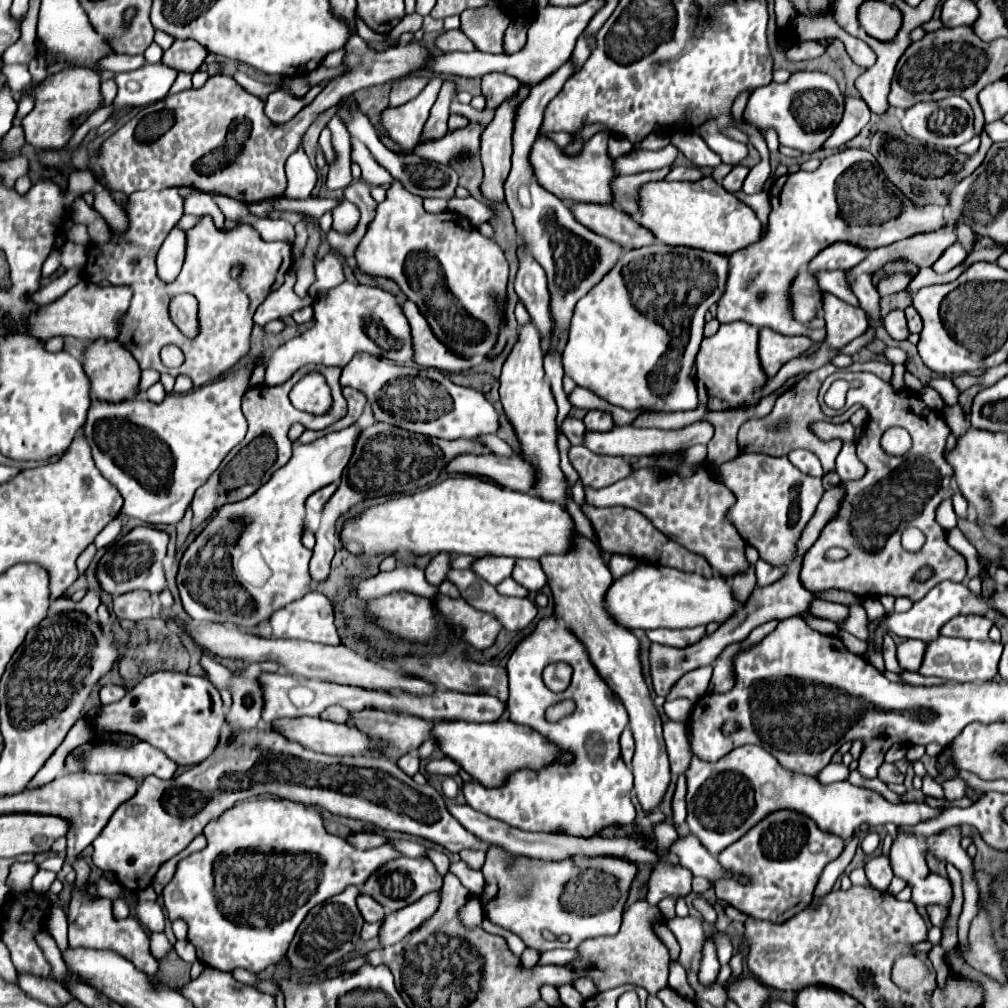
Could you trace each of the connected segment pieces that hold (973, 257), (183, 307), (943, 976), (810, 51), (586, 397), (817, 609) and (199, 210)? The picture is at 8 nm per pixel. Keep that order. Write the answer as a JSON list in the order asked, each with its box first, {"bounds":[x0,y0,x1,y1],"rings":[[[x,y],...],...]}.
[{"bounds":[964,245,1005,266],"rings":[[[996,245],[993,247],[988,247],[983,249],[976,248],[966,257],[964,263],[970,266],[978,261],[996,262],[998,257],[1002,253],[1004,253],[1004,251],[1005,251],[1004,245]]]},{"bounds":[168,294,198,338],"rings":[[[181,294],[172,298],[168,312],[186,338],[198,336],[198,300],[193,295]]]},{"bounds":[930,946,948,988],"rings":[[[934,946],[932,952],[930,952],[930,962],[934,964],[934,970],[938,974],[938,986],[944,988],[946,986],[946,980],[948,980],[948,966],[946,966],[946,952],[942,946]]]},{"bounds":[786,42,826,60],"rings":[[[794,42],[792,48],[786,52],[786,60],[810,60],[810,58],[818,58],[826,52],[824,46],[820,46],[818,42]]]},{"bounds":[568,386,610,410],"rings":[[[580,386],[568,396],[568,400],[572,402],[572,406],[576,406],[576,408],[586,408],[586,410],[590,410],[590,408],[606,410],[606,408],[610,406],[610,402],[606,402],[604,398],[596,396],[596,394],[590,392],[590,390],[584,390],[584,388],[580,388]]]},{"bounds":[810,596,846,622],"rings":[[[818,596],[812,598],[810,602],[810,612],[820,616],[820,618],[828,618],[832,622],[838,622],[842,618],[846,618],[846,608],[842,604],[834,604],[834,602],[828,602],[828,600],[820,600]]]},{"bounds":[184,194,224,230],"rings":[[[192,194],[184,200],[184,214],[204,216],[210,214],[214,218],[214,224],[222,230],[224,228],[224,216],[220,214],[220,208],[214,204],[210,194]]]}]

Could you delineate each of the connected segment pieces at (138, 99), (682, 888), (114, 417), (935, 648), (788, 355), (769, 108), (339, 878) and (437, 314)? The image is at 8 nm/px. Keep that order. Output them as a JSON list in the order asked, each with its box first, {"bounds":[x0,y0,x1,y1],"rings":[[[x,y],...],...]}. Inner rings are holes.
[{"bounds":[86,64,176,128],"rings":[[[146,64],[146,66],[142,66],[138,70],[132,70],[132,72],[120,72],[120,74],[116,74],[116,84],[118,84],[120,94],[116,96],[114,104],[110,108],[102,108],[102,110],[94,112],[86,120],[86,124],[90,128],[104,124],[110,118],[110,114],[120,106],[148,106],[148,104],[154,104],[154,102],[162,100],[168,94],[174,80],[176,80],[176,70],[168,68],[164,64]],[[130,82],[136,82],[138,88],[128,90]]]},{"bounds":[648,860,692,904],"rings":[[[656,860],[648,882],[648,904],[658,904],[666,896],[688,896],[692,892],[692,872],[668,860]]]},{"bounds":[84,364,256,524],"rings":[[[248,364],[228,372],[224,378],[214,380],[206,386],[190,390],[188,394],[168,394],[160,404],[150,400],[124,400],[118,404],[108,404],[94,400],[88,410],[88,420],[84,424],[84,434],[92,446],[94,462],[102,476],[114,484],[122,498],[122,514],[138,518],[146,524],[178,524],[192,502],[196,488],[200,488],[210,474],[220,466],[226,454],[244,440],[246,418],[240,408],[240,400],[248,388],[252,370],[256,364]]]},{"bounds":[918,636,1002,682],"rings":[[[940,636],[934,642],[926,642],[924,660],[918,672],[924,676],[938,676],[954,682],[988,682],[998,674],[1000,654],[1002,654],[1000,642],[992,642],[992,640],[976,642],[976,640]]]},{"bounds":[758,328,812,376],"rings":[[[770,328],[760,330],[758,338],[758,358],[766,376],[774,376],[780,366],[792,358],[798,358],[812,346],[808,336],[782,336],[780,332],[770,332]]]},{"bounds":[744,70,844,154],"rings":[[[800,70],[794,72],[786,82],[770,82],[762,88],[756,88],[750,94],[750,100],[744,110],[744,120],[756,126],[758,130],[776,130],[780,144],[796,148],[804,154],[812,154],[822,148],[830,138],[844,114],[844,96],[836,80],[822,72]]]},{"bounds":[162,798,400,974],"rings":[[[256,798],[234,804],[204,828],[208,846],[180,860],[172,882],[166,884],[162,892],[168,916],[178,916],[188,924],[188,940],[196,946],[198,960],[204,966],[222,972],[244,968],[258,974],[270,964],[278,964],[286,958],[290,942],[308,910],[340,894],[350,884],[360,888],[376,868],[400,856],[390,844],[372,850],[356,850],[344,838],[326,832],[322,822],[318,808],[284,798]]]},{"bounds":[354,182,508,358],"rings":[[[392,182],[392,186],[386,190],[386,200],[378,204],[376,216],[368,224],[354,258],[362,272],[392,278],[408,296],[408,300],[416,302],[432,330],[452,330],[452,350],[456,354],[466,358],[486,356],[490,348],[496,344],[500,324],[500,302],[496,302],[494,296],[498,296],[498,300],[504,300],[506,296],[508,262],[504,258],[502,248],[492,238],[482,236],[466,220],[466,216],[458,216],[458,212],[450,210],[440,214],[428,214],[422,208],[420,196],[406,192],[406,188],[402,188],[400,182]]]}]

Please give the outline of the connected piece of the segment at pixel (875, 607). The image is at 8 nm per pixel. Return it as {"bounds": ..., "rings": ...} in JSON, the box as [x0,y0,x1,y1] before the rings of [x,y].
{"bounds":[862,598,884,620],"rings":[[[866,598],[864,602],[862,602],[862,608],[866,610],[866,614],[868,614],[868,620],[876,620],[876,618],[880,618],[880,616],[884,616],[884,606],[880,604],[880,600],[878,598]]]}

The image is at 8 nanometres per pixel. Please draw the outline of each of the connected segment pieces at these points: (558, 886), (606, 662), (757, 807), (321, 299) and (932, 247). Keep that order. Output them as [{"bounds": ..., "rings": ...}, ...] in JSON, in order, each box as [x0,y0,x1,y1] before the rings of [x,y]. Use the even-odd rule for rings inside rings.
[{"bounds":[482,846,636,954],"rings":[[[490,846],[488,850],[488,856],[486,856],[486,864],[482,868],[484,872],[484,878],[486,878],[486,886],[484,886],[484,894],[482,894],[482,906],[484,906],[484,914],[498,926],[518,934],[526,946],[538,950],[540,954],[542,952],[548,952],[548,950],[554,950],[554,948],[570,948],[574,950],[584,938],[594,938],[594,936],[614,936],[620,928],[620,922],[622,922],[622,910],[624,910],[624,904],[626,904],[626,898],[628,898],[628,890],[630,890],[630,882],[632,878],[636,876],[636,866],[624,858],[620,858],[620,868],[614,868],[614,874],[606,874],[606,876],[612,876],[616,880],[616,890],[618,890],[618,896],[614,900],[614,906],[604,906],[604,910],[598,910],[590,916],[584,916],[584,914],[576,914],[576,912],[568,912],[562,908],[560,904],[560,896],[564,894],[564,888],[570,880],[576,880],[580,878],[580,874],[548,874],[548,862],[542,862],[542,860],[530,860],[530,858],[524,858],[524,856],[510,856],[510,852],[504,852],[504,848],[500,846]],[[548,928],[552,930],[556,936],[558,934],[568,934],[570,940],[568,942],[548,942],[542,938],[542,930]]]},{"bounds":[538,534,670,814],"rings":[[[578,534],[578,548],[574,548],[574,552],[568,552],[566,556],[542,556],[538,562],[548,576],[548,586],[554,598],[554,616],[562,620],[582,642],[596,672],[612,688],[612,692],[616,692],[630,716],[630,730],[636,740],[636,752],[632,760],[634,790],[644,814],[650,814],[660,806],[666,794],[670,784],[670,764],[662,738],[662,720],[652,704],[650,690],[642,676],[638,640],[630,630],[616,624],[604,608],[604,596],[614,578],[594,542],[582,534]]]},{"bounds":[686,746,942,856],"rings":[[[760,746],[734,748],[716,764],[702,762],[696,756],[692,756],[690,768],[686,770],[686,780],[688,780],[686,824],[712,856],[718,856],[724,848],[742,838],[756,822],[760,822],[766,814],[778,808],[804,812],[822,830],[838,834],[842,838],[854,836],[854,832],[862,824],[914,826],[942,812],[938,808],[926,806],[924,802],[890,804],[878,792],[858,788],[850,782],[832,782],[824,786],[812,776],[802,776],[782,768],[778,760],[764,752]]]},{"bounds":[266,282,414,384],"rings":[[[342,282],[338,288],[332,288],[326,296],[318,296],[314,302],[314,326],[300,334],[300,338],[288,340],[284,346],[274,350],[274,354],[266,362],[266,384],[282,384],[286,382],[300,366],[304,364],[326,364],[326,366],[346,366],[356,352],[368,352],[380,358],[390,358],[398,364],[408,364],[414,360],[414,348],[412,348],[412,336],[410,336],[410,324],[402,312],[400,302],[396,296],[382,288],[366,286],[366,284],[352,284],[352,282]]]},{"bounds":[846,220,956,290],"rings":[[[952,220],[952,222],[946,222],[946,228],[940,228],[938,232],[922,232],[918,236],[898,240],[896,244],[874,248],[858,266],[846,270],[848,288],[852,290],[854,280],[862,272],[866,272],[868,276],[874,276],[888,262],[906,260],[906,262],[916,264],[918,268],[932,266],[934,260],[938,260],[938,256],[942,256],[942,252],[954,242],[956,242],[956,232],[954,232],[954,220]]]}]

